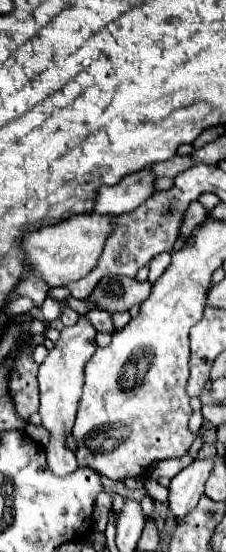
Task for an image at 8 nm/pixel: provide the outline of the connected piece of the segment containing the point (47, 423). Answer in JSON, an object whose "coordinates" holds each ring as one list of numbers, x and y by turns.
{"coordinates":[[80,319,74,327,64,327,54,349,48,353,48,357,38,369,38,383,40,383,40,411,38,413,42,417,42,425,52,433,52,439,46,447,46,459,48,459,50,471,58,477,70,475,78,469,78,461,74,453,66,449,64,439,66,435,70,435,70,429,74,425,76,407,82,395,82,385,84,385,84,365,96,351,94,337,96,337,96,329,86,319]]}

